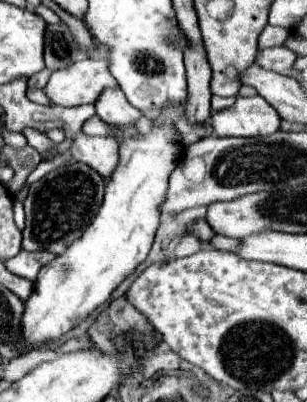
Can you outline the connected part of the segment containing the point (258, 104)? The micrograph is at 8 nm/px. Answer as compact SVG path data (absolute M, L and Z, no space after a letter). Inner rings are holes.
M238 97L230 109L210 117L218 137L266 137L280 129L280 115L260 97Z

